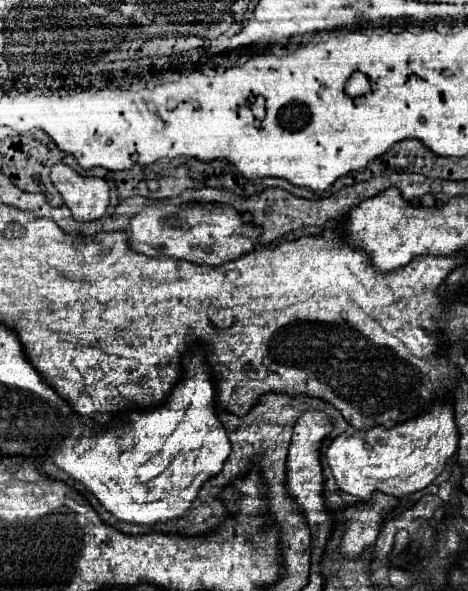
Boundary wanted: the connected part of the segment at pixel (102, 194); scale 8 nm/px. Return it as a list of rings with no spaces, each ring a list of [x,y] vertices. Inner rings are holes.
[[[59,162],[51,168],[51,182],[75,220],[91,222],[105,214],[109,206],[109,184],[103,178],[79,176]]]

